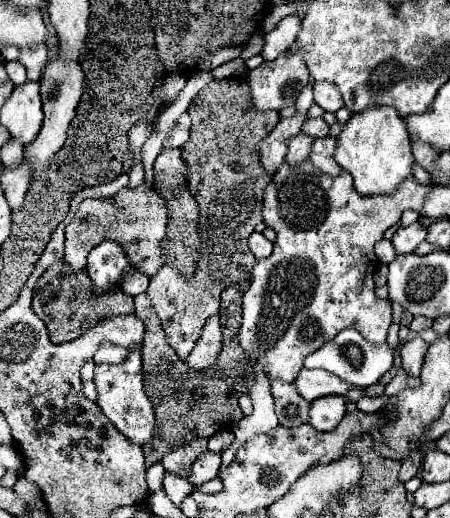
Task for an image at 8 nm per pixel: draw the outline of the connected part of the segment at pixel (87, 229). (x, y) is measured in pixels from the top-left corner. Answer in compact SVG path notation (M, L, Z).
M141 184L137 190L123 188L119 200L83 200L75 218L65 228L65 262L73 270L85 268L89 250L105 240L119 242L119 246L127 248L131 266L153 278L163 266L163 246L167 240L167 208L159 194L155 190L145 192L145 184Z

